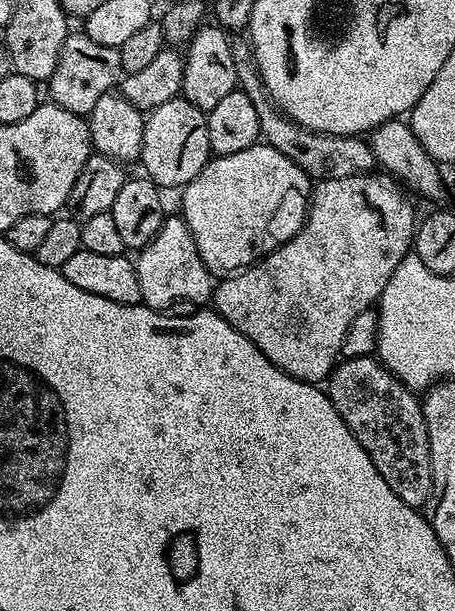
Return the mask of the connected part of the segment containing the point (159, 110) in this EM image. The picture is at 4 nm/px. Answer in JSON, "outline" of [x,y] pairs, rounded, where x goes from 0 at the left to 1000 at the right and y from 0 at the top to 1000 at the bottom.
{"outline":[[[396,157],[371,164],[321,188],[305,259],[314,265],[312,283],[343,304],[411,304],[415,295],[424,295],[424,288],[433,288],[433,282],[442,282],[442,275],[451,275],[466,257],[453,185],[435,180],[409,160]]]}

